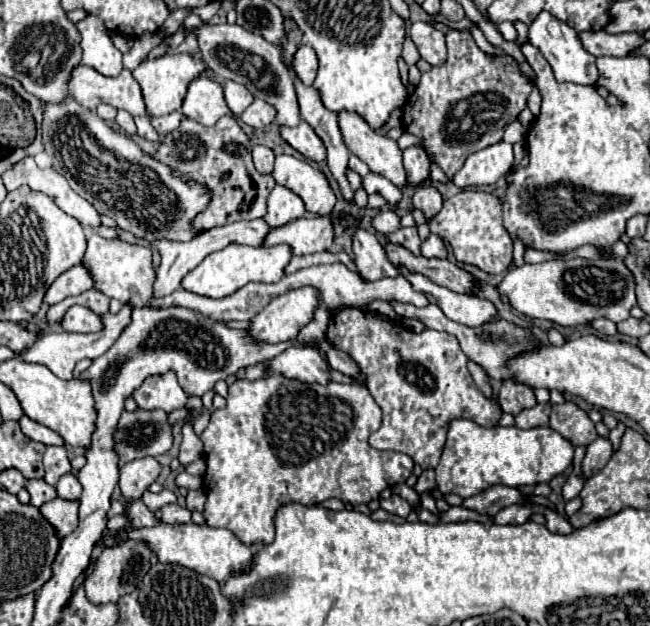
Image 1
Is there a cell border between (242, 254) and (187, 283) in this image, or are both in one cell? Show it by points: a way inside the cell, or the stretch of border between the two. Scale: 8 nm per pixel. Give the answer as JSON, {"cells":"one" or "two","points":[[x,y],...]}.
{"cells":"one","points":[[196,284]]}

